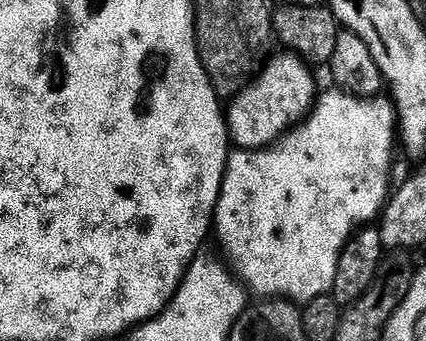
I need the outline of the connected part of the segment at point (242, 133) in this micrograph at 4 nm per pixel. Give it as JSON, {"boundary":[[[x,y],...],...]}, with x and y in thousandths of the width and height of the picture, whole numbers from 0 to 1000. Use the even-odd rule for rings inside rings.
{"boundary":[[[711,179],[695,182],[638,182],[620,194],[599,238],[608,243],[592,240],[573,252],[566,273],[549,287],[540,305],[542,326],[538,314],[538,396],[549,428],[554,419],[556,428],[570,431],[573,446],[615,443],[620,431],[648,416],[685,370],[683,349],[702,355],[714,346],[716,328],[735,302],[730,264],[737,261],[739,243],[721,211],[723,188]]]}

